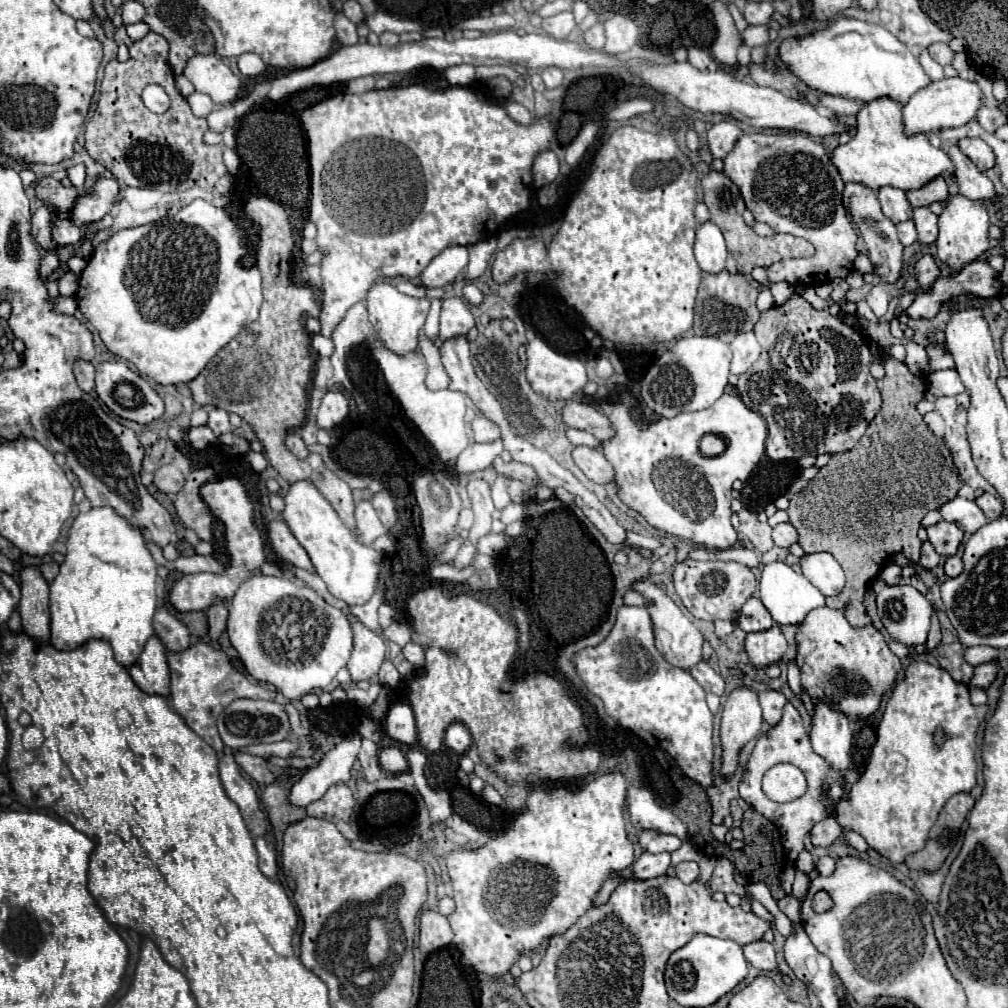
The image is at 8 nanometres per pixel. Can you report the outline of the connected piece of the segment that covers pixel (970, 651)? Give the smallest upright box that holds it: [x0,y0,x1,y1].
[965,646,997,666]

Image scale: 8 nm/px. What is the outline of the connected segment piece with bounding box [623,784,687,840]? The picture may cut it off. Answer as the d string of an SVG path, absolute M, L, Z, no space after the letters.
M631 784L627 788L627 804L623 808L637 830L653 830L657 834L677 834L681 840L687 838L687 828L673 811L661 806L651 790L645 786Z

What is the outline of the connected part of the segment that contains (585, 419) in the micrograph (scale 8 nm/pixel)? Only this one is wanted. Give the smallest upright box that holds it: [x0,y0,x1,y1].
[563,400,615,442]

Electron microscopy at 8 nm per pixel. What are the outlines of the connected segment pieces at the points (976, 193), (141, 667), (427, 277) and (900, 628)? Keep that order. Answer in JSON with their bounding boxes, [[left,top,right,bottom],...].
[[947,144,997,200],[129,636,169,696],[421,246,469,288],[875,588,933,654]]

